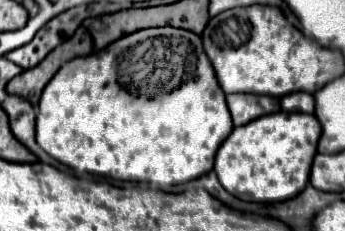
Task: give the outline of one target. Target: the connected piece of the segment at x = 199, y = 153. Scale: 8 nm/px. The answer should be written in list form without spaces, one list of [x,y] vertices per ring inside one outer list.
[[[191,32],[187,38],[195,42],[195,58],[199,58],[199,66],[195,66],[191,82],[183,82],[179,90],[171,90],[171,94],[159,94],[159,98],[135,98],[135,94],[127,94],[127,90],[115,82],[115,54],[119,54],[119,42],[113,42],[95,54],[65,62],[41,94],[37,108],[37,144],[49,156],[73,170],[99,174],[113,180],[175,186],[211,172],[215,152],[231,134],[233,124],[225,104],[225,94],[215,78],[215,70],[207,54],[203,52],[201,36]]]

